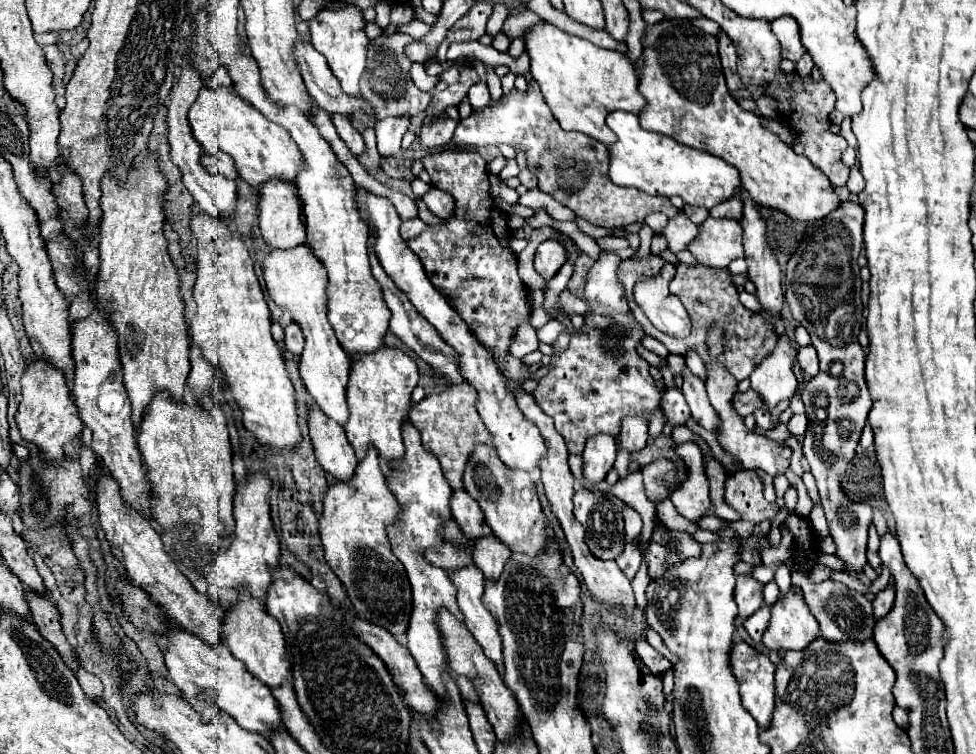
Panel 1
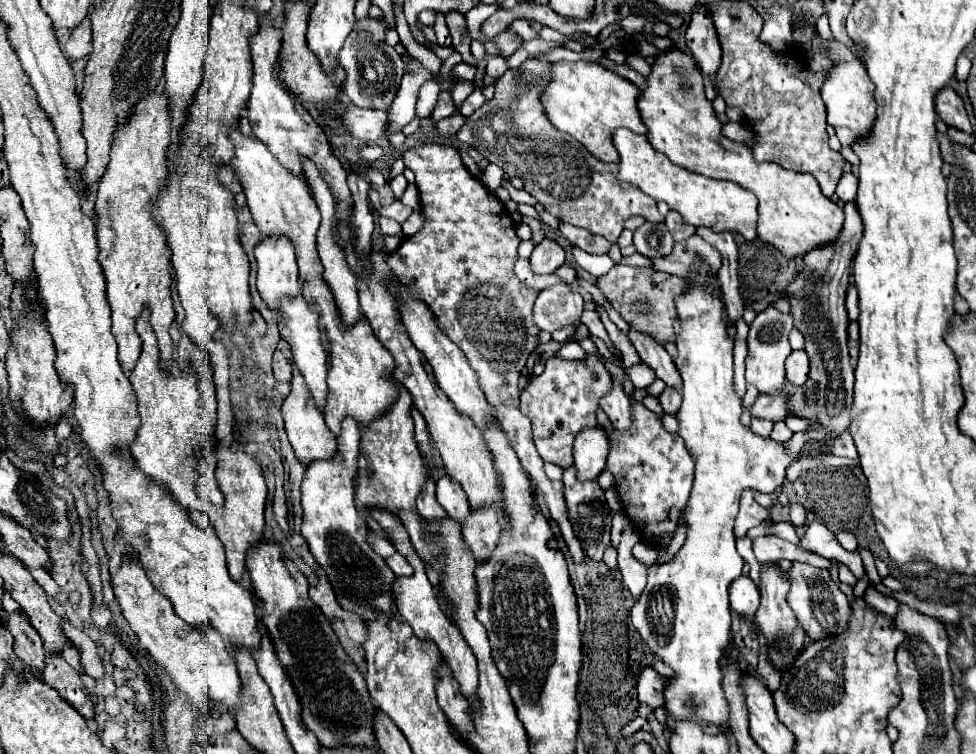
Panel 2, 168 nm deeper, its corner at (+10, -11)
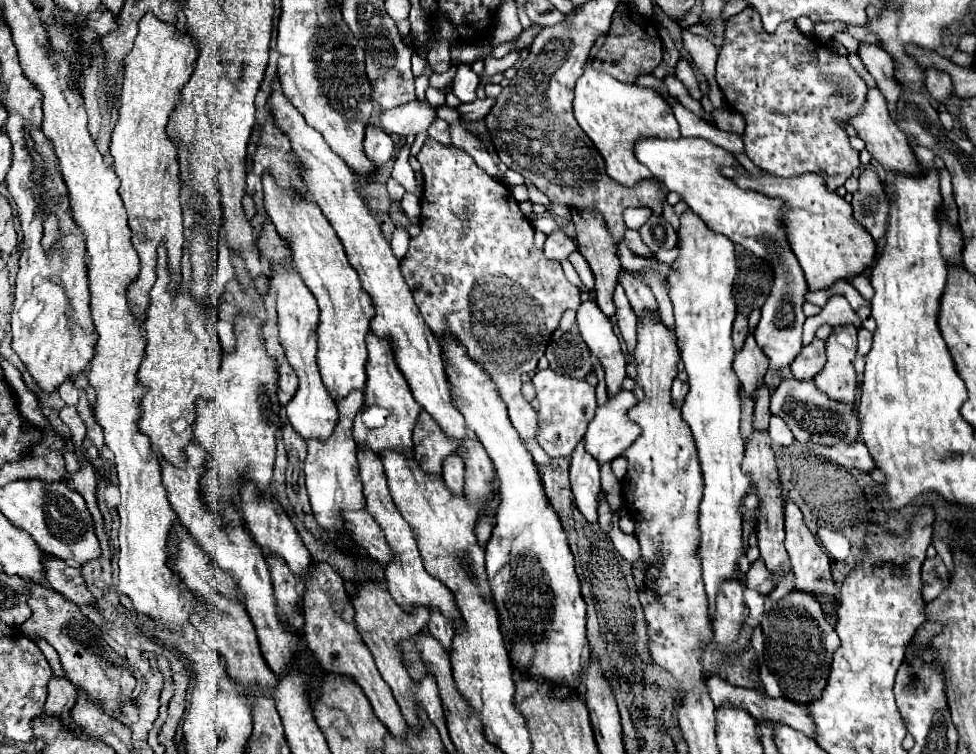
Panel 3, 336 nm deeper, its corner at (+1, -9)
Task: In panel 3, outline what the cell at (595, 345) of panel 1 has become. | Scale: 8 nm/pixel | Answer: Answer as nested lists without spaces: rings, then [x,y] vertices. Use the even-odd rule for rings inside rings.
[[[550,367],[544,371],[536,371],[536,375],[532,377],[532,383],[536,389],[536,399],[540,403],[540,409],[538,409],[538,419],[540,419],[538,443],[550,457],[570,459],[570,455],[574,453],[574,447],[582,441],[590,419],[594,417],[594,411],[596,411],[594,387],[590,383],[586,383],[584,379],[558,375]]]

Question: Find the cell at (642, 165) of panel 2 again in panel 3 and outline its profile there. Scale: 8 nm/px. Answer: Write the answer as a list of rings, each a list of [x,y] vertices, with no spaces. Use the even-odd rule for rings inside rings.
[[[690,137],[690,139],[676,139],[676,141],[670,141],[670,139],[638,139],[636,141],[636,147],[634,147],[634,153],[636,153],[636,159],[646,165],[652,175],[662,181],[662,185],[668,189],[668,191],[674,191],[680,195],[680,199],[698,215],[704,219],[704,223],[716,231],[716,233],[722,233],[726,235],[728,239],[732,239],[732,243],[740,243],[744,249],[752,251],[754,255],[766,259],[772,269],[774,269],[774,285],[770,289],[770,295],[762,307],[762,317],[760,317],[760,323],[754,331],[754,337],[756,337],[756,343],[758,347],[764,351],[764,355],[768,357],[770,361],[770,371],[772,373],[780,373],[784,369],[790,367],[790,363],[794,361],[794,357],[802,351],[802,325],[804,325],[804,313],[802,313],[802,305],[804,305],[804,293],[808,291],[808,285],[806,285],[806,279],[804,279],[804,273],[802,273],[802,267],[798,265],[790,245],[786,243],[786,233],[782,229],[782,223],[780,223],[780,205],[782,201],[780,199],[770,199],[758,191],[750,191],[750,189],[740,189],[738,185],[734,185],[730,179],[726,179],[720,171],[718,171],[718,165],[734,165],[736,159],[732,153],[724,151],[722,147],[716,147],[714,143],[706,141],[706,139],[696,139],[696,137]]]

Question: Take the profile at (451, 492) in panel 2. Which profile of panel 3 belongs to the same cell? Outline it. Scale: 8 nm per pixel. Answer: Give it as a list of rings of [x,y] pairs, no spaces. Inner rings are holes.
[[[458,455],[446,457],[444,463],[444,483],[454,495],[464,493],[464,461]]]

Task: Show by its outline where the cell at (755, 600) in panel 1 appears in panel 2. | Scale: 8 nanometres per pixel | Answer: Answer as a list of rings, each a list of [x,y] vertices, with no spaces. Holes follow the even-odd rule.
[[[747,575],[737,577],[729,589],[729,595],[731,595],[733,611],[737,611],[743,617],[755,615],[755,611],[759,607],[759,589],[751,577],[747,577]]]

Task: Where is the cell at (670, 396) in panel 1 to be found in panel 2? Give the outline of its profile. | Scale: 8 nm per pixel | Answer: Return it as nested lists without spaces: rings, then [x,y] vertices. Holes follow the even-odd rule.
[[[665,387],[659,395],[659,401],[661,401],[661,407],[667,415],[675,415],[679,405],[681,405],[681,391],[677,387]]]

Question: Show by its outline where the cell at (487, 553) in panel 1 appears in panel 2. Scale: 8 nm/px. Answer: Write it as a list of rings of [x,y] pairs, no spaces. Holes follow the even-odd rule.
[[[489,505],[471,509],[471,513],[463,521],[463,537],[465,543],[471,547],[477,563],[485,561],[485,557],[493,553],[499,541],[499,533],[499,513]]]

